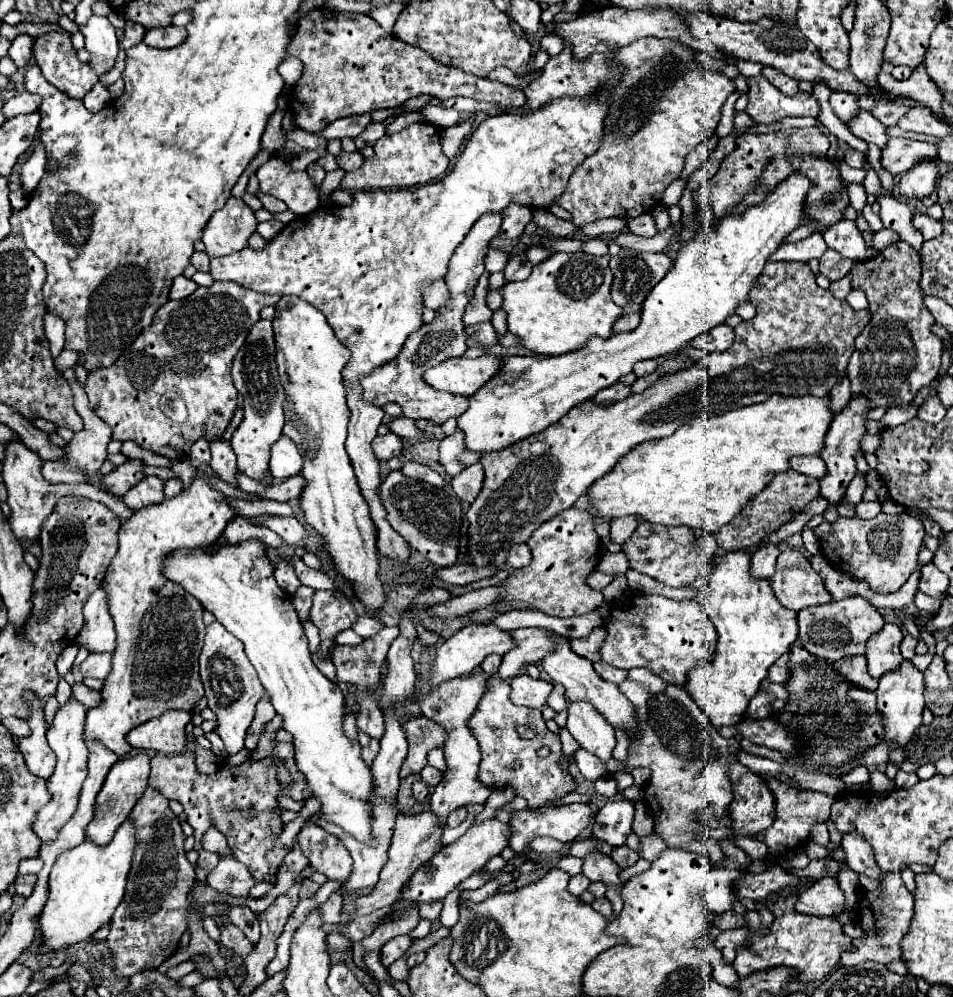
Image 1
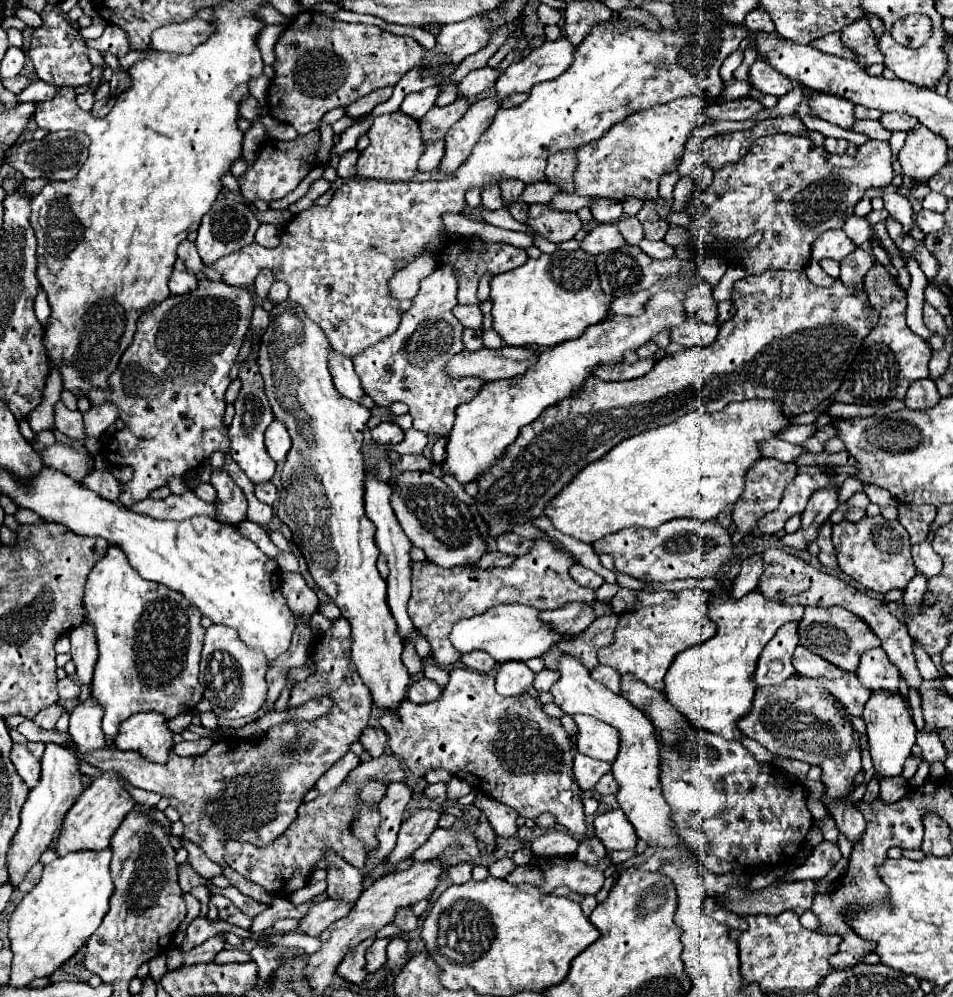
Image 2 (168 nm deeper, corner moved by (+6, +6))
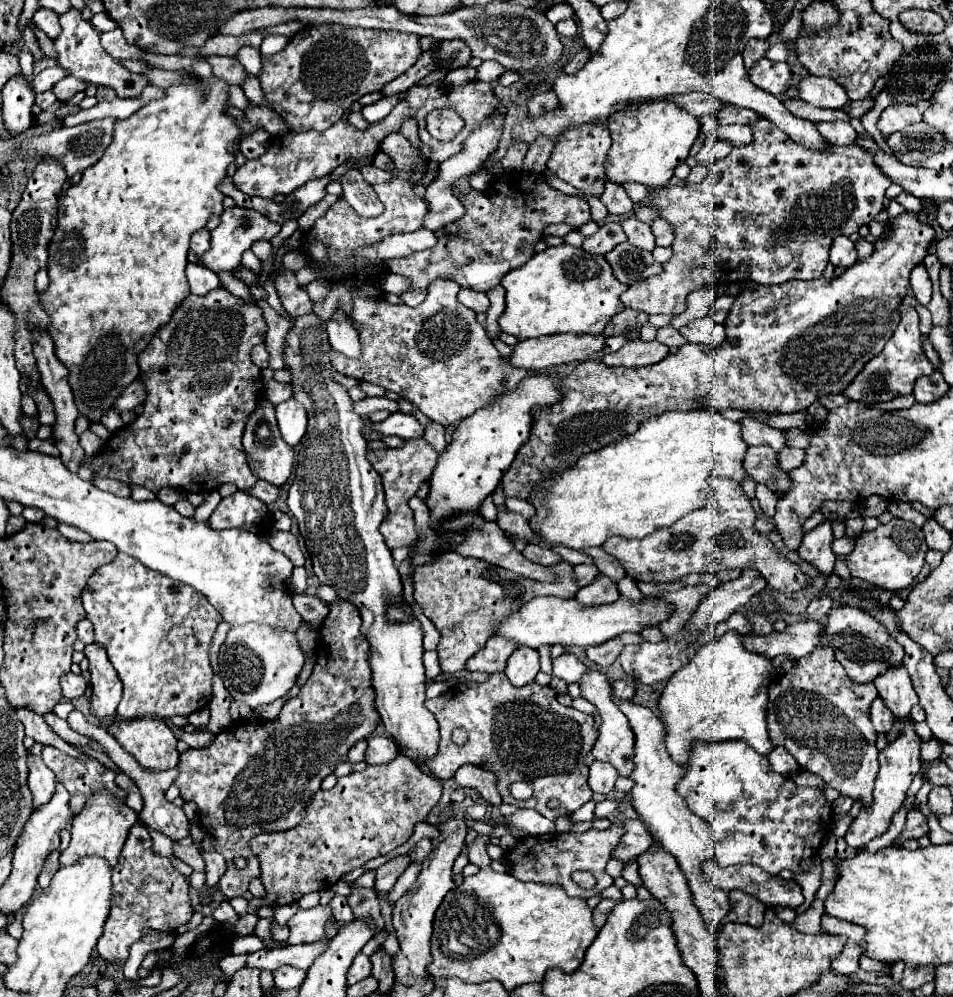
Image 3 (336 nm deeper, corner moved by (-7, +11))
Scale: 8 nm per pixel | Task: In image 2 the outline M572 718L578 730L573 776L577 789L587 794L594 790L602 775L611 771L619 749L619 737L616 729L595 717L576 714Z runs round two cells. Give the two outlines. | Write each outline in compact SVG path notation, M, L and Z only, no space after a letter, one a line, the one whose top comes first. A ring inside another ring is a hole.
M586 714L572 716L577 725L578 752L613 764L619 749L619 737L616 729Z
M581 752L576 753L573 760L573 776L576 779L577 789L585 794L593 791L597 781L611 769L612 764L609 762L588 757Z

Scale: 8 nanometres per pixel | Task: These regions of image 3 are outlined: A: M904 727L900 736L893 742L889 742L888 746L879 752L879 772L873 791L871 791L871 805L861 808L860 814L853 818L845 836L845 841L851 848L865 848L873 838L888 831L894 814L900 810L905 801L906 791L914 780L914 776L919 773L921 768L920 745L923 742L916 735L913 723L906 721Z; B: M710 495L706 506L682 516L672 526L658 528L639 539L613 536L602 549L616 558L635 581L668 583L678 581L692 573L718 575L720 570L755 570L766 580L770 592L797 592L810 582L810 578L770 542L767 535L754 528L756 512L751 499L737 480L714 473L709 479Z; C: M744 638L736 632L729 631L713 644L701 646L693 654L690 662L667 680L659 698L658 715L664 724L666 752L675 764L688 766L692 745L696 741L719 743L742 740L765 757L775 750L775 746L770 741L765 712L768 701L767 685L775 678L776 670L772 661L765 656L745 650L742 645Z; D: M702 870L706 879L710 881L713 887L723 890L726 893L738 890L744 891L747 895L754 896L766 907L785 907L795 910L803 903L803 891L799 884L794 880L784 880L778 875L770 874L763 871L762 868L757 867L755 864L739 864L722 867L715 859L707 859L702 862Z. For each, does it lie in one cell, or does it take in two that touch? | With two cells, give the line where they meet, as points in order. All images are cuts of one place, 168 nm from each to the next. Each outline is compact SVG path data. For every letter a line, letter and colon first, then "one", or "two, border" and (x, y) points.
A: one
B: one
C: one
D: one

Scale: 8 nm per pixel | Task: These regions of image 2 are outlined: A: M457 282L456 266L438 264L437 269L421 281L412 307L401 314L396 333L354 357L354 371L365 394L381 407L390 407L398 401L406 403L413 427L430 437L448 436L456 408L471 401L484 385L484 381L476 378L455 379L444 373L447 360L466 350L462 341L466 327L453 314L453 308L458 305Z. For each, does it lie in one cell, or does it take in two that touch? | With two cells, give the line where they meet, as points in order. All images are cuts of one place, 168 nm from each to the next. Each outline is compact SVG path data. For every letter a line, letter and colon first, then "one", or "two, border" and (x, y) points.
A: one

